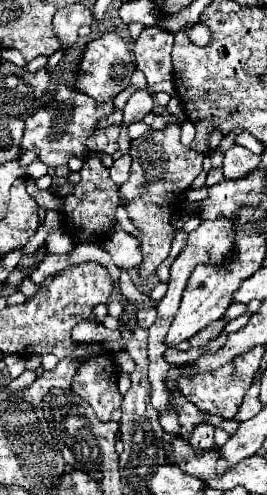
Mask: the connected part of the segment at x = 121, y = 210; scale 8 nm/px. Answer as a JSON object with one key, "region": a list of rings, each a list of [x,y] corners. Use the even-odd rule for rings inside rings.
{"region":[[[122,205],[117,208],[115,218],[118,227],[126,230],[126,232],[132,234],[133,236],[141,236],[140,229],[134,225],[132,219],[129,217],[126,209]]]}

